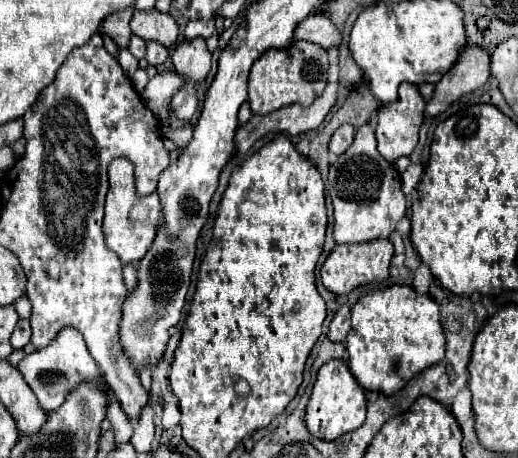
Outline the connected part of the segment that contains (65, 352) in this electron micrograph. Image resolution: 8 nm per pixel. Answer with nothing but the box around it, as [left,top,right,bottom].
[18,328,100,412]

